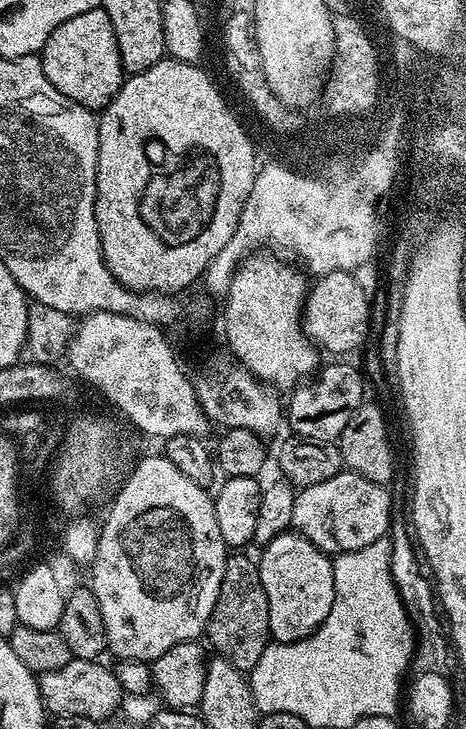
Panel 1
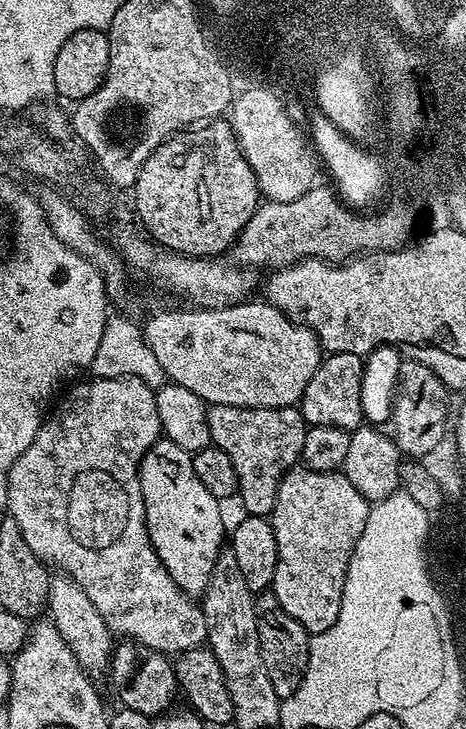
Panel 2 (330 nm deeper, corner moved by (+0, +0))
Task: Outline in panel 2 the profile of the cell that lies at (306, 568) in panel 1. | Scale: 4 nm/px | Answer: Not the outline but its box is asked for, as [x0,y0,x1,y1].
[270,466,370,634]

